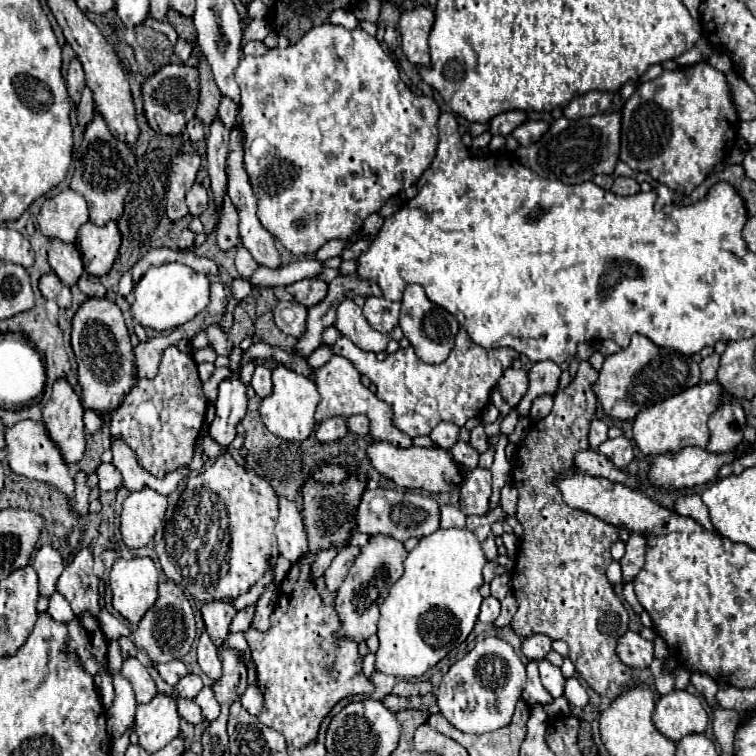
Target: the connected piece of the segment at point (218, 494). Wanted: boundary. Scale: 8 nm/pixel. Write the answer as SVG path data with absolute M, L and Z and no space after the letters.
M227 451L205 471L189 475L173 521L155 545L159 563L165 575L201 605L237 599L263 577L269 569L269 557L277 555L277 537L273 533L277 515L279 499L275 489L251 467L241 467Z

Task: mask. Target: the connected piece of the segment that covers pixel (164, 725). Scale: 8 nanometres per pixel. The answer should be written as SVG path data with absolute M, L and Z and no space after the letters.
M157 693L149 703L137 707L135 731L139 735L139 745L147 753L163 749L179 735L179 721L175 697Z

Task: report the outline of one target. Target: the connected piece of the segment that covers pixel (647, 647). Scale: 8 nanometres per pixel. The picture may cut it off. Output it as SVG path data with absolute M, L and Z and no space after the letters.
M627 631L617 643L617 655L627 667L645 669L653 661L653 643L635 631Z

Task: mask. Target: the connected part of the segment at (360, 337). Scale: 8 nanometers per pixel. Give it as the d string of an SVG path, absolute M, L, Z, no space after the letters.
M345 299L339 303L335 327L365 351L381 353L389 343L387 335L373 331L369 323L365 323L365 317L361 315L361 307L357 307L353 299Z

